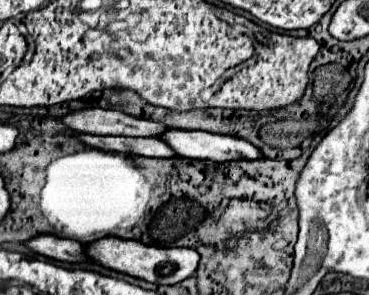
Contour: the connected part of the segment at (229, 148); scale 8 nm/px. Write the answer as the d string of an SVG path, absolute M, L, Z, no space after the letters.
M167 129L161 137L177 155L189 159L209 159L209 161L231 161L231 159L259 159L261 153L239 137L217 135L207 131L187 131L187 129Z

